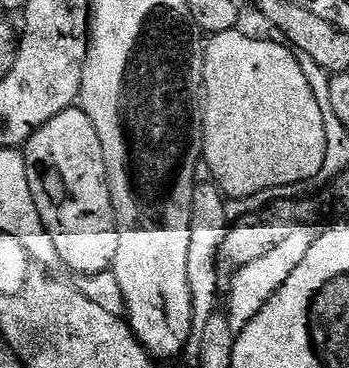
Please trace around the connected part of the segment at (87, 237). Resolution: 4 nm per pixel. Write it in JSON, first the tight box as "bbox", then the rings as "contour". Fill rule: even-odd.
{"bbox":[22,107,118,275],"contour":[[[79,107],[62,111],[30,135],[22,152],[30,195],[34,195],[38,215],[54,239],[61,262],[79,275],[109,272],[118,255],[118,231],[102,143],[94,123]]]}

